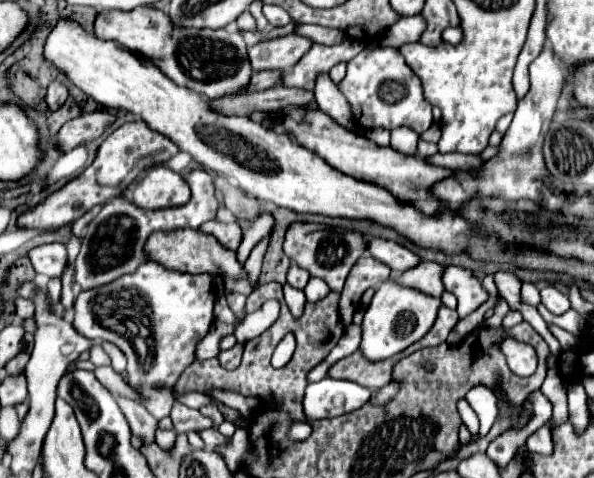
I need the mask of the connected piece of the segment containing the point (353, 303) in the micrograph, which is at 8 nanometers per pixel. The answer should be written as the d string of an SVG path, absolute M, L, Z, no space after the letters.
M362 256L350 270L346 278L346 286L340 294L340 306L338 314L342 318L342 324L352 324L352 314L360 304L360 298L366 288L378 288L388 276L390 268L386 268L382 262L374 260L372 256Z

